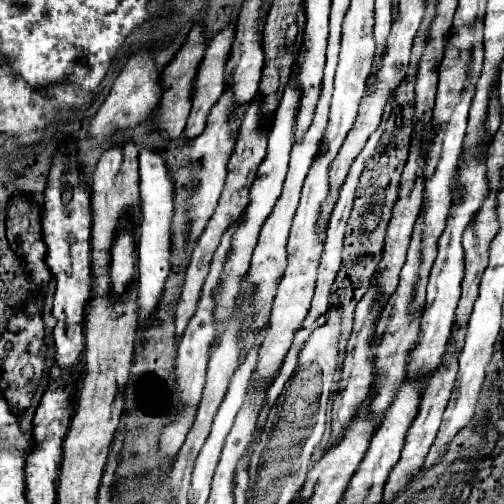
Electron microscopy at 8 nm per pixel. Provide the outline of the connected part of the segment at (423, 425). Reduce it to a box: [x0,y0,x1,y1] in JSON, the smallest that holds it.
[384,338,458,502]

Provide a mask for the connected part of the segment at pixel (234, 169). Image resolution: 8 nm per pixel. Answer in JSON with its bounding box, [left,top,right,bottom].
[176,94,272,338]

